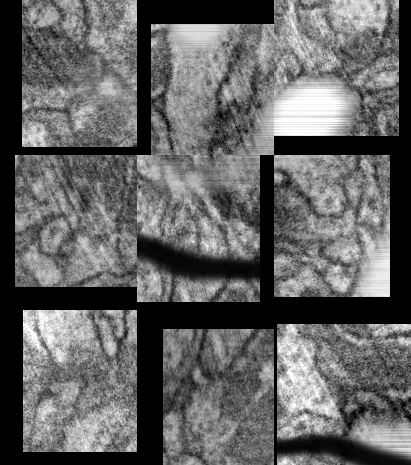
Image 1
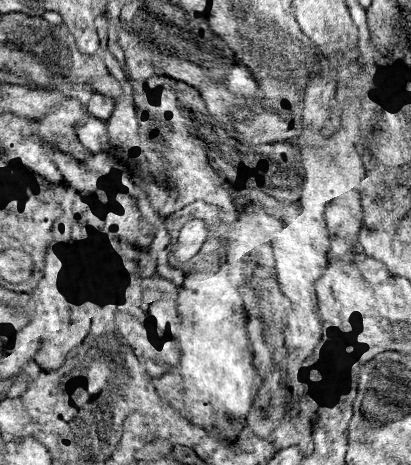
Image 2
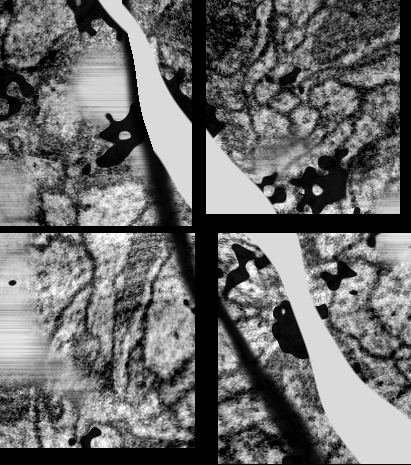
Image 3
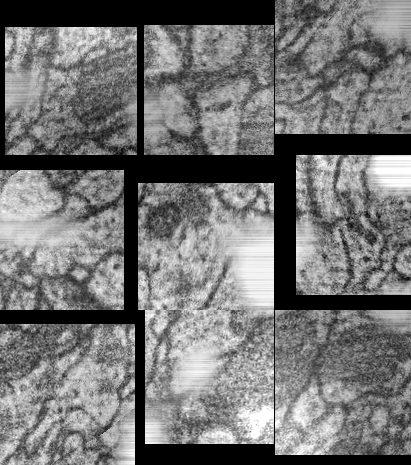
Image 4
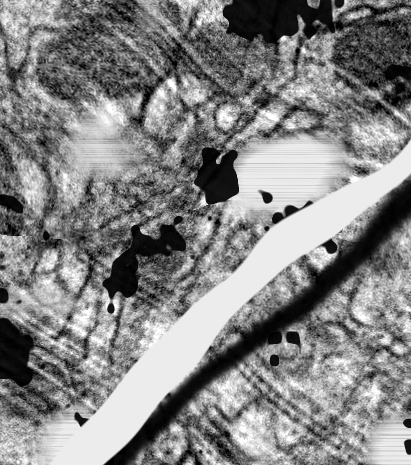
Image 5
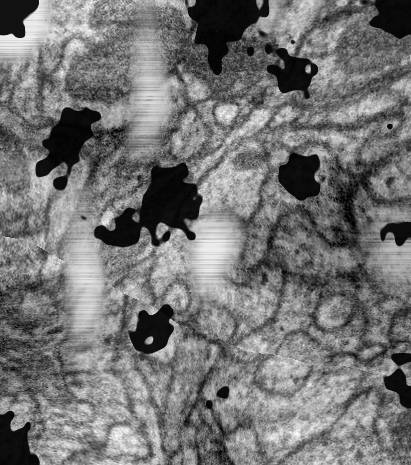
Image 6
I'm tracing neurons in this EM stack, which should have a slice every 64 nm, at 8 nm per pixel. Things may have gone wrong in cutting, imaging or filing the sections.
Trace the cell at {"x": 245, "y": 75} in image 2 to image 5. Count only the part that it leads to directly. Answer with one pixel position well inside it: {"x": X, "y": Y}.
{"x": 163, "y": 110}

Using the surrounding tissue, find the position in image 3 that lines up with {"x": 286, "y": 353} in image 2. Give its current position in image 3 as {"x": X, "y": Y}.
{"x": 116, "y": 325}

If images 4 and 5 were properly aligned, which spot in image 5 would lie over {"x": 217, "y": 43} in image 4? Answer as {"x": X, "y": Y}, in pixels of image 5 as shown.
{"x": 68, "y": 160}

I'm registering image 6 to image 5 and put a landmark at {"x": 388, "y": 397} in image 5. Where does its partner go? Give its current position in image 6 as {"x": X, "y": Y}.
{"x": 384, "y": 411}

